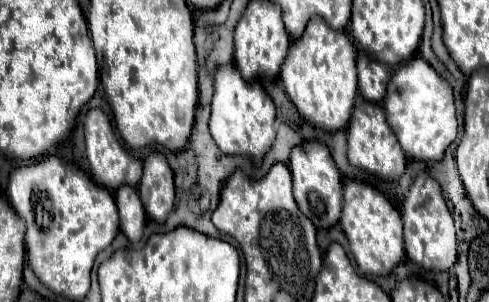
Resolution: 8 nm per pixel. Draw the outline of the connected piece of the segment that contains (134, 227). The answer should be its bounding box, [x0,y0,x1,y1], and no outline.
[114,188,146,242]

